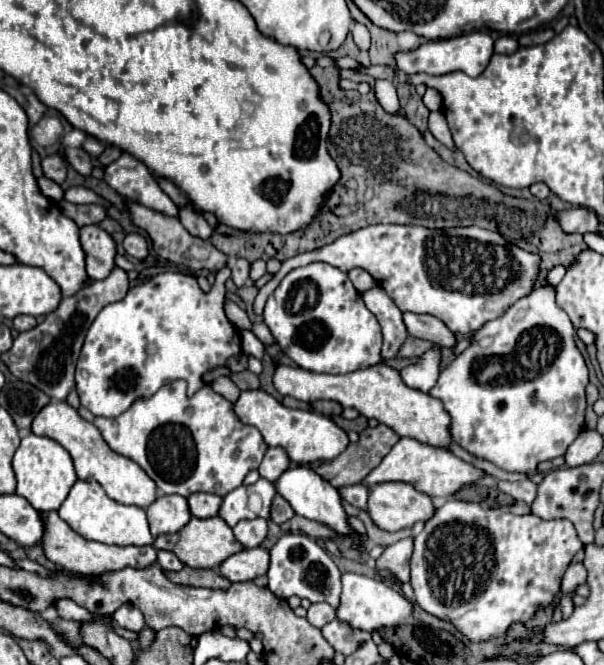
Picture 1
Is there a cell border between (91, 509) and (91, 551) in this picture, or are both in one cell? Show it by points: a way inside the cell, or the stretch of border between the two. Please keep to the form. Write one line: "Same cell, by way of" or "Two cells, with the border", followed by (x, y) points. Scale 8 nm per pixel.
Two cells, with the border (58, 511), (58, 515), (77, 534), (80, 534), (87, 540), (122, 547), (153, 545)

